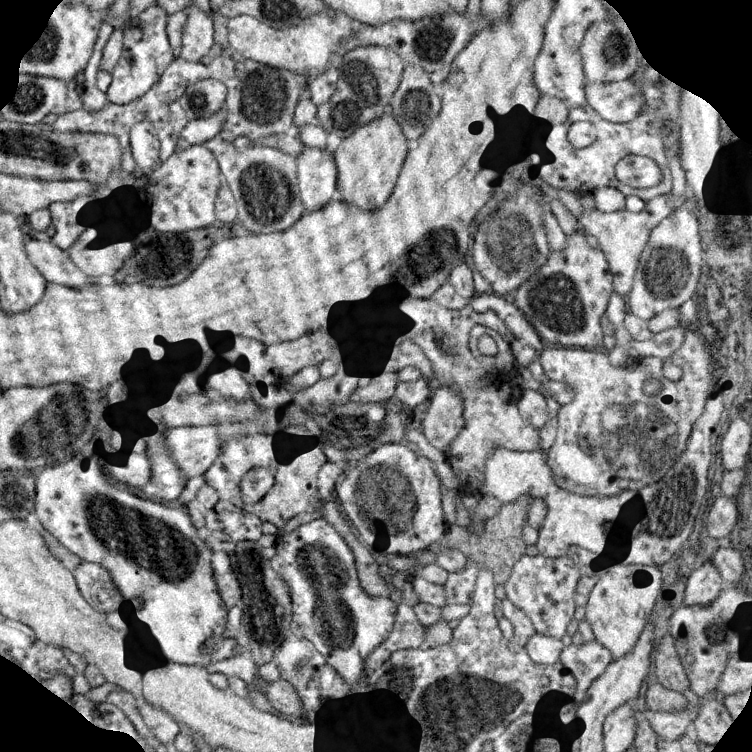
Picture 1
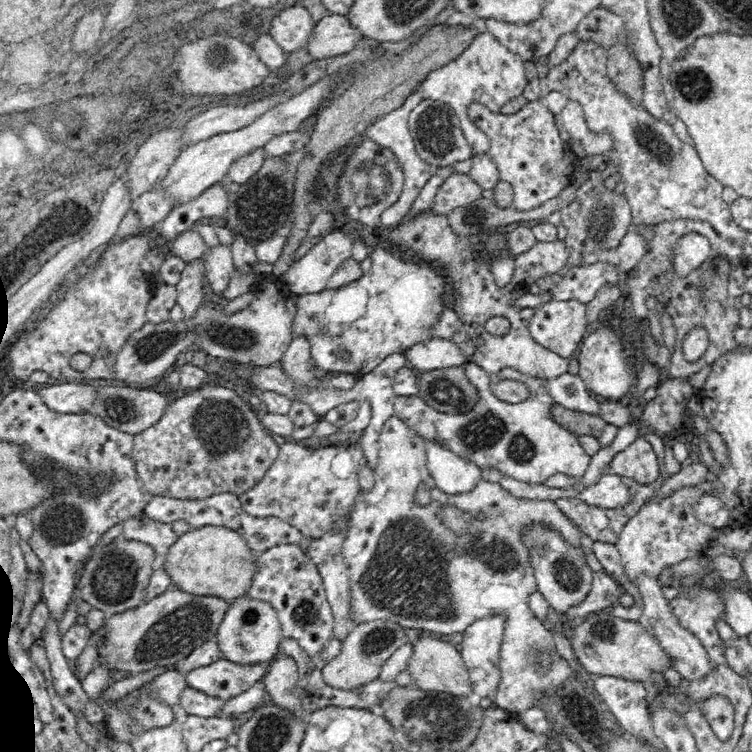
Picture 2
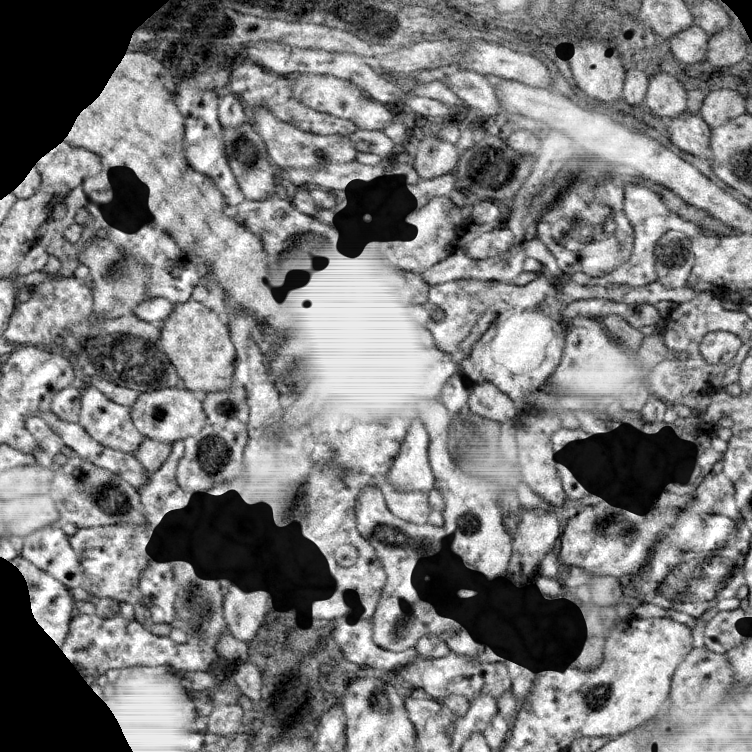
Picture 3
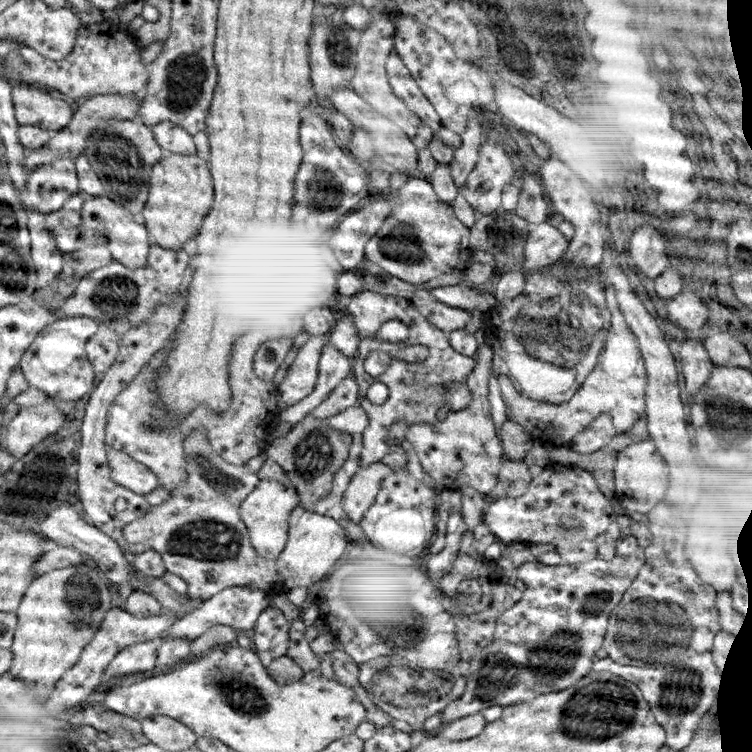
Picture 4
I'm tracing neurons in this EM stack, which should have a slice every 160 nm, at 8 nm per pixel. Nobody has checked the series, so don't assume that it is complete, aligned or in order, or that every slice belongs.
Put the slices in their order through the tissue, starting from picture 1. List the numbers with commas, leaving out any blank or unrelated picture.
1, 4, 3, 2

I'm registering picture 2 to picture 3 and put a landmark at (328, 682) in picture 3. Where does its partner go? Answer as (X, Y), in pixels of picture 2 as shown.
(566, 658)

